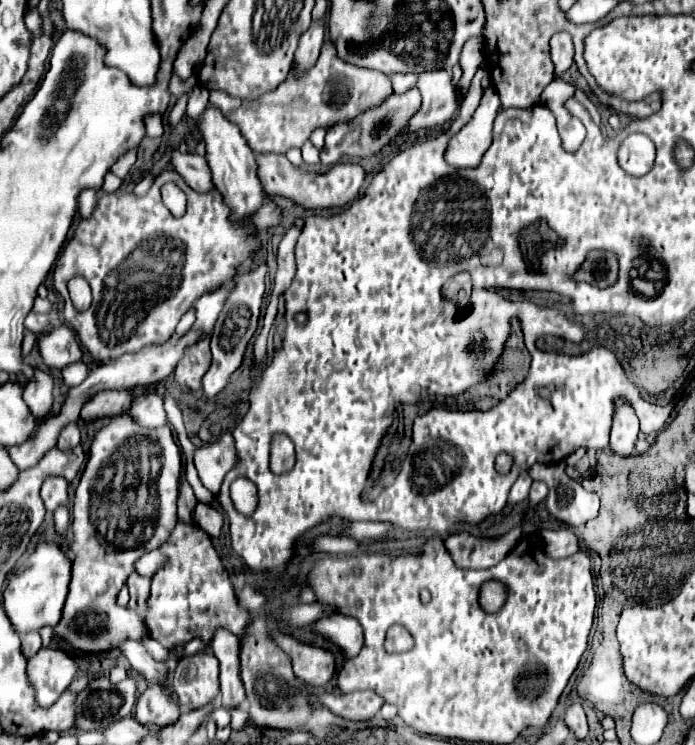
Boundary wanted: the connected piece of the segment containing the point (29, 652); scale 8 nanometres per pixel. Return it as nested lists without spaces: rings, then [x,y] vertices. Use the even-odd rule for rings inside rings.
[[[31,632],[31,634],[21,636],[21,648],[23,648],[23,654],[27,658],[31,658],[41,648],[41,634],[39,632]]]

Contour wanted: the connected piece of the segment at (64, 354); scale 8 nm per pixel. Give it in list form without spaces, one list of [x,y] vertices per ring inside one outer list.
[[[69,326],[49,328],[45,334],[35,334],[37,348],[43,362],[49,368],[65,368],[77,360],[81,360],[81,346],[75,338],[75,332]]]

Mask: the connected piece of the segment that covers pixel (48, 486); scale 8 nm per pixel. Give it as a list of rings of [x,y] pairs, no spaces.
[[[47,478],[41,488],[41,498],[47,512],[55,512],[59,506],[69,506],[67,480],[65,478]]]

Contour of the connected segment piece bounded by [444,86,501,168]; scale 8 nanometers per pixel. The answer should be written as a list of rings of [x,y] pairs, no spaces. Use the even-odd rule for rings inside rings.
[[[493,86],[485,88],[479,108],[473,117],[448,143],[444,159],[454,168],[473,168],[481,162],[481,156],[491,144],[493,120],[501,100]]]

